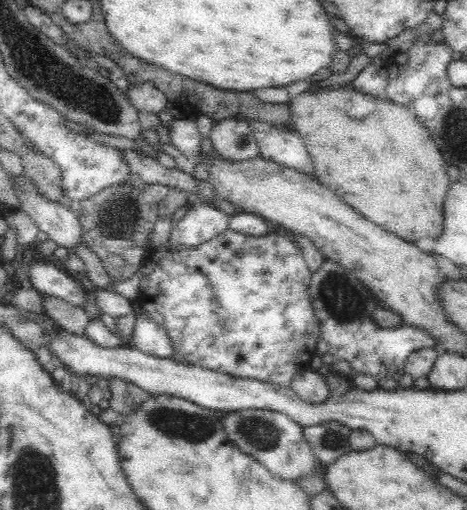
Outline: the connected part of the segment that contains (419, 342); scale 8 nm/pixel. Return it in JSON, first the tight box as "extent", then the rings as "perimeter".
{"extent":[308,259,434,389],"perimeter":[[[325,259],[322,262],[322,265],[316,271],[313,272],[311,276],[310,283],[308,285],[308,293],[310,298],[310,303],[312,304],[312,309],[315,311],[315,316],[318,318],[318,323],[320,326],[320,337],[326,341],[328,344],[328,352],[333,355],[334,360],[342,360],[346,361],[350,368],[350,378],[351,380],[355,377],[356,374],[366,374],[368,376],[372,376],[374,380],[378,383],[378,389],[382,388],[380,386],[380,382],[383,378],[391,378],[395,380],[397,383],[401,379],[401,377],[405,374],[405,359],[409,358],[409,355],[416,351],[417,349],[424,348],[424,347],[432,347],[434,348],[434,338],[430,338],[424,330],[418,327],[412,327],[408,324],[402,323],[402,325],[398,326],[397,328],[381,328],[374,320],[373,320],[373,313],[375,308],[377,308],[380,304],[379,301],[376,300],[375,295],[369,290],[357,277],[354,275],[353,271],[342,267],[339,263],[335,261]]]}

